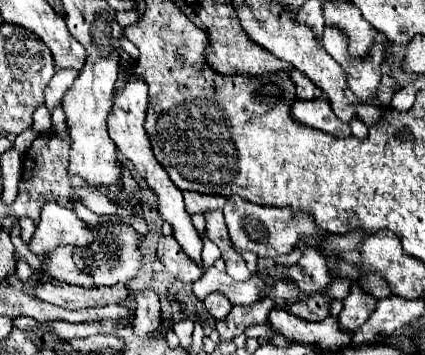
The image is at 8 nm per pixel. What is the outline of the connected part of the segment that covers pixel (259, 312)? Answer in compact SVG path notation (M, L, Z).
M263 299L255 305L249 305L249 307L241 307L241 305L235 305L229 315L221 321L217 321L215 329L219 331L221 339L233 339L235 335L241 335L249 325L257 325L257 323L263 323L267 321L267 311L275 307L271 299Z

